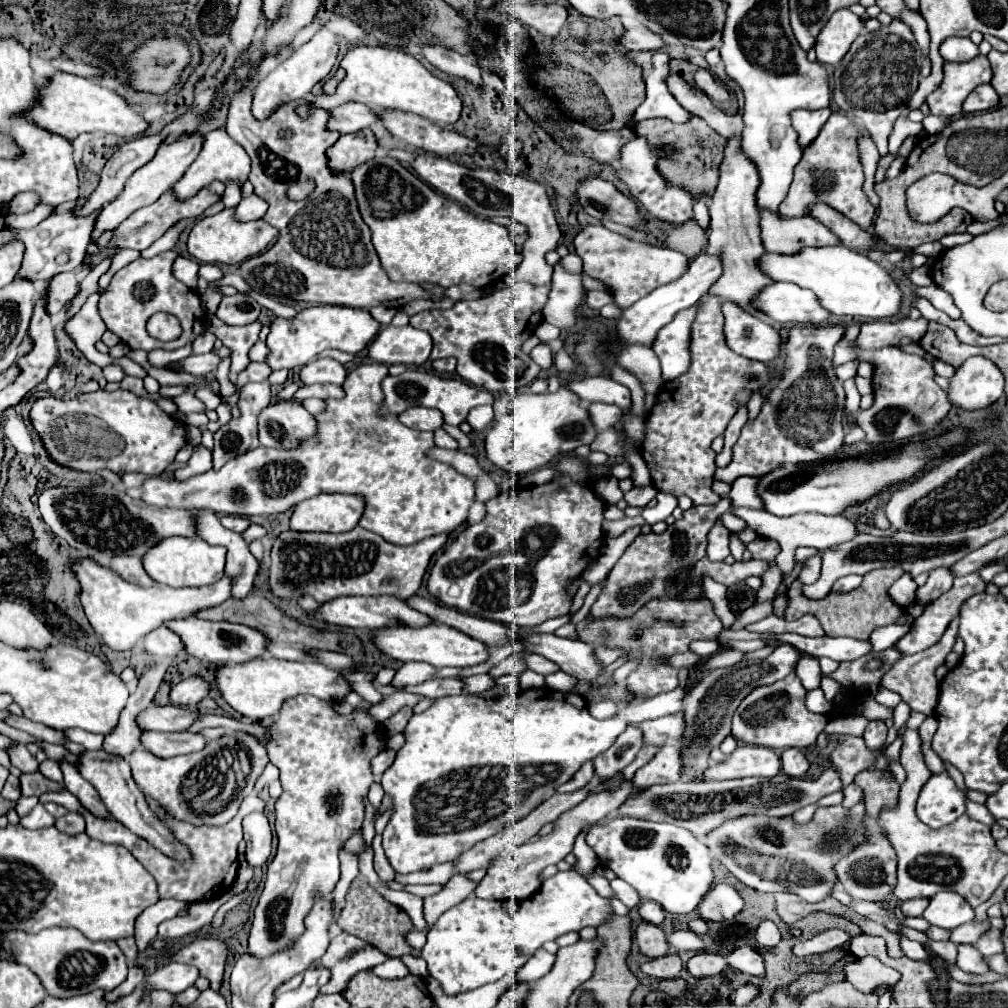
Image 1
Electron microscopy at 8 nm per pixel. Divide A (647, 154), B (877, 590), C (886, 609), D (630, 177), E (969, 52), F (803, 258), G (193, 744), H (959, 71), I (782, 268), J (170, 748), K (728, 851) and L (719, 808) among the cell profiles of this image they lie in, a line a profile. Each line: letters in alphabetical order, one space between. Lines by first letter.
A D
B C
E
F I
G J
H
K
L

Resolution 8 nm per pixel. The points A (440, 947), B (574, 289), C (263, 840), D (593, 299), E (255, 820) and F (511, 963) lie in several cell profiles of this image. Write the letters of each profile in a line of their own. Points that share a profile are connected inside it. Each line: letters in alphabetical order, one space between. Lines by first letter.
A F
B
C E
D

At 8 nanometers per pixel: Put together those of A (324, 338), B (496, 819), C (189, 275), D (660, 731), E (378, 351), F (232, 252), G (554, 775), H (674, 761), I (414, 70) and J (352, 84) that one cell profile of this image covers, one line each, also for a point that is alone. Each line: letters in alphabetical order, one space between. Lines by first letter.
A
B G
C
D
E
F
H
I J

